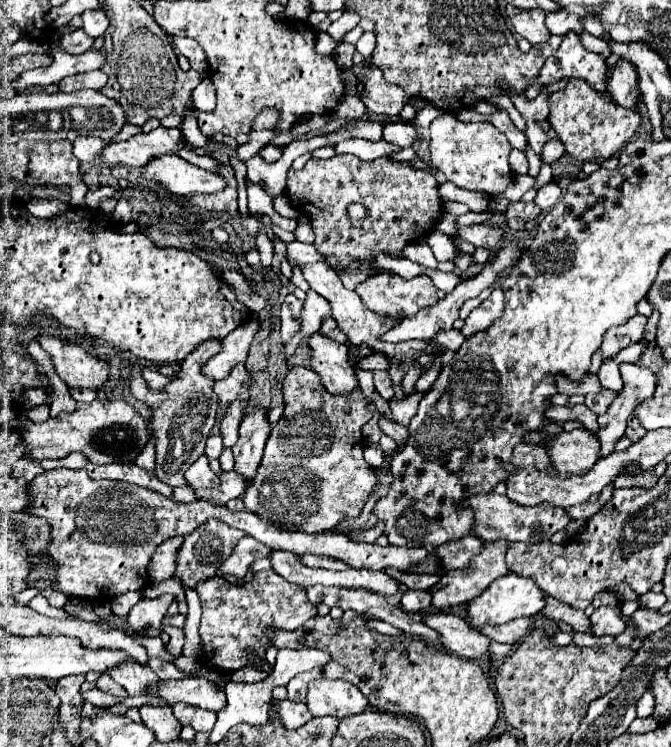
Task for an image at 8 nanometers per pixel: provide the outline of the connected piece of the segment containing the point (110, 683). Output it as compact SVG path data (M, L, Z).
M102 673L100 679L96 681L96 687L100 691L106 691L106 693L112 693L114 697L120 697L120 701L124 701L128 697L128 693L124 693L124 689L120 689L120 685L116 685L116 681L108 675L108 673Z

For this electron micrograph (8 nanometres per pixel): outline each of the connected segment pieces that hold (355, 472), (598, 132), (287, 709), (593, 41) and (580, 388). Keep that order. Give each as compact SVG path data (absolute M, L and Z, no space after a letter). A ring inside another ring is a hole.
M294 365L288 369L282 393L284 415L270 431L262 463L256 477L246 487L242 501L246 505L246 511L258 515L264 521L272 521L272 525L284 531L290 531L290 519L298 519L300 523L302 515L302 519L306 519L306 529L302 529L304 533L324 533L336 527L340 519L358 517L376 483L376 471L362 457L366 441L362 439L360 429L372 417L372 413L366 409L368 399L360 389L354 389L348 395L330 395L322 387L320 377L316 377L316 371L302 365Z
M570 79L564 91L548 95L548 107L548 121L564 143L566 153L578 161L604 161L616 155L628 141L632 141L634 133L642 125L638 111L616 105L606 93L596 91L584 79Z
M278 701L278 717L286 729L298 729L304 723L312 719L312 713L308 711L306 703L294 703L294 701Z
M586 31L582 33L582 37L584 37L582 41L584 41L586 47L590 47L590 49L596 51L596 53L600 53L602 57L610 57L612 51L610 51L610 47L608 47L608 41L604 41L604 39L600 39L600 37L592 37L592 35L586 33Z
M584 375L578 383L568 381L566 377L560 377L560 393L566 395L588 395L588 393L602 393L602 385L596 375Z

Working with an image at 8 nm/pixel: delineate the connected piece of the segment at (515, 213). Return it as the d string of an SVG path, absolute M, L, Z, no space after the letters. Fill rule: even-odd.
M516 201L516 203L510 203L508 205L508 211L506 211L506 217L520 217L520 219L536 219L540 215L540 209L530 201L530 203L524 203L524 201Z

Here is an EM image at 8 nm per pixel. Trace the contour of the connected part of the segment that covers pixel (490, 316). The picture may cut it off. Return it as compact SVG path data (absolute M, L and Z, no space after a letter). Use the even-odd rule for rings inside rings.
M496 287L492 291L492 295L486 301L482 301L482 305L476 307L468 315L468 319L462 327L462 333L466 337L470 337L470 335L478 333L480 329L486 329L488 325L492 325L492 321L496 321L496 317L500 317L502 311L504 311L504 293L502 293L502 289Z

